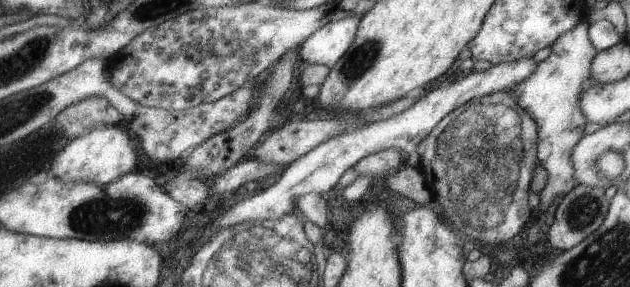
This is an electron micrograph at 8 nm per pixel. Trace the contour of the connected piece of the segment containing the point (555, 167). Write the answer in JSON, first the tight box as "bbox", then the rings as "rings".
{"bbox":[511,19,600,212],"rings":[[[583,19],[574,28],[561,34],[558,40],[551,46],[551,54],[548,58],[538,63],[536,70],[526,80],[522,80],[520,84],[516,84],[511,91],[520,108],[523,108],[535,120],[538,126],[537,164],[545,168],[548,173],[548,184],[546,184],[546,188],[539,194],[540,204],[538,208],[542,208],[544,212],[556,200],[557,196],[563,197],[577,185],[576,178],[574,178],[572,150],[584,138],[584,128],[586,128],[586,124],[588,123],[586,116],[582,114],[582,108],[580,108],[580,94],[586,88],[600,84],[594,78],[591,78],[590,74],[590,66],[592,66],[592,60],[594,60],[597,50],[594,48],[592,42],[590,42],[588,30],[589,22]]]}

